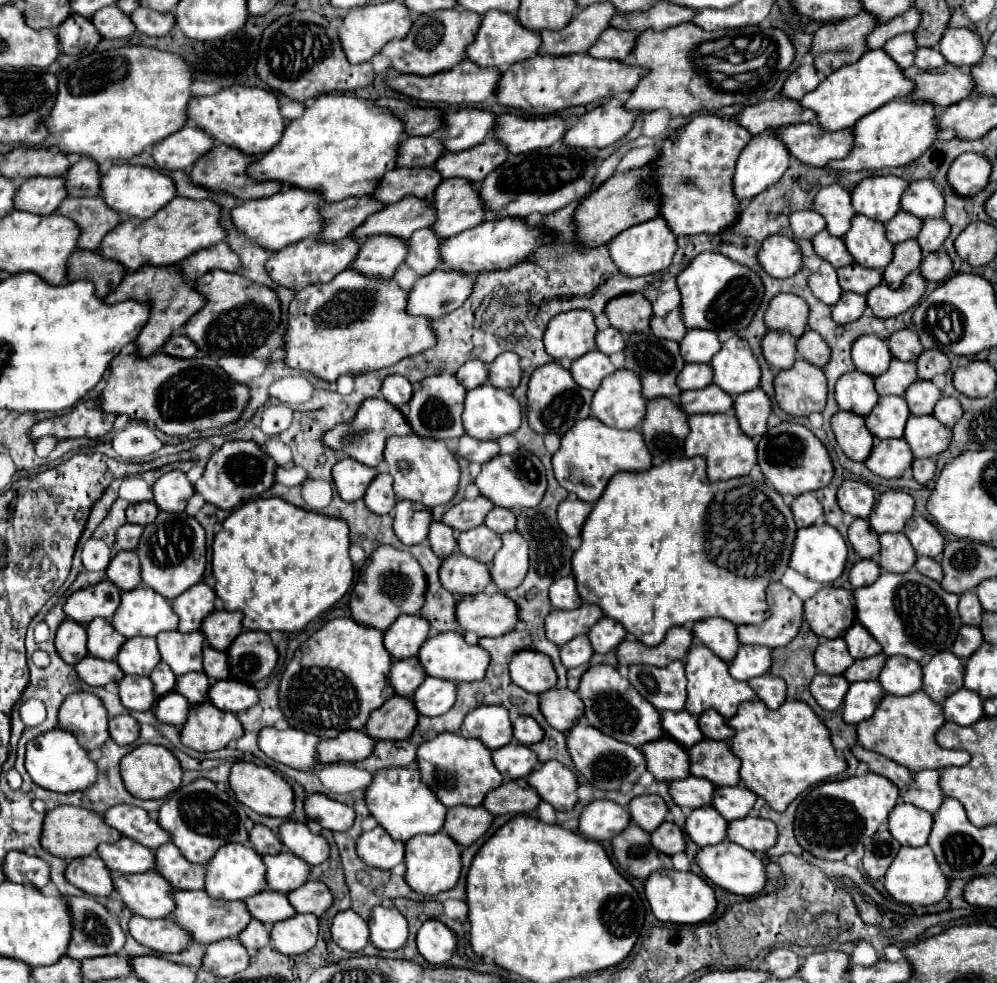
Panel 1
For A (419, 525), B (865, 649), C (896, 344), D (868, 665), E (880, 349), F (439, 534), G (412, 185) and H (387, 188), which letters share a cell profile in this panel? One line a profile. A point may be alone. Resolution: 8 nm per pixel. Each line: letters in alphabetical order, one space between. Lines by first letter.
A
B
C
D
E
F
G H

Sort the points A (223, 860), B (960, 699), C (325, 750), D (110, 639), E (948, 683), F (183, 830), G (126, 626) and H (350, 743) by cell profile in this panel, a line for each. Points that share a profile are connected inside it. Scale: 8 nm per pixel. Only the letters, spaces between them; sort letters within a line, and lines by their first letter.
A
B
C H
D
E
F
G

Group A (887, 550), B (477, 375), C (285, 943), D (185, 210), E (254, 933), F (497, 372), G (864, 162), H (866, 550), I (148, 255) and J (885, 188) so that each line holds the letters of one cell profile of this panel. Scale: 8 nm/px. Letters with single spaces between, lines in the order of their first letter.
A
B
C
D I
E
F
G
H
J

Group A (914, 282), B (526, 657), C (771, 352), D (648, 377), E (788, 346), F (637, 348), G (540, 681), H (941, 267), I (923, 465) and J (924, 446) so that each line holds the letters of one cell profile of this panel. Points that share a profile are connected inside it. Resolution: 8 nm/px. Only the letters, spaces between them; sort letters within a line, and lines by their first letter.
A
B G
C E
D F
H
I
J

